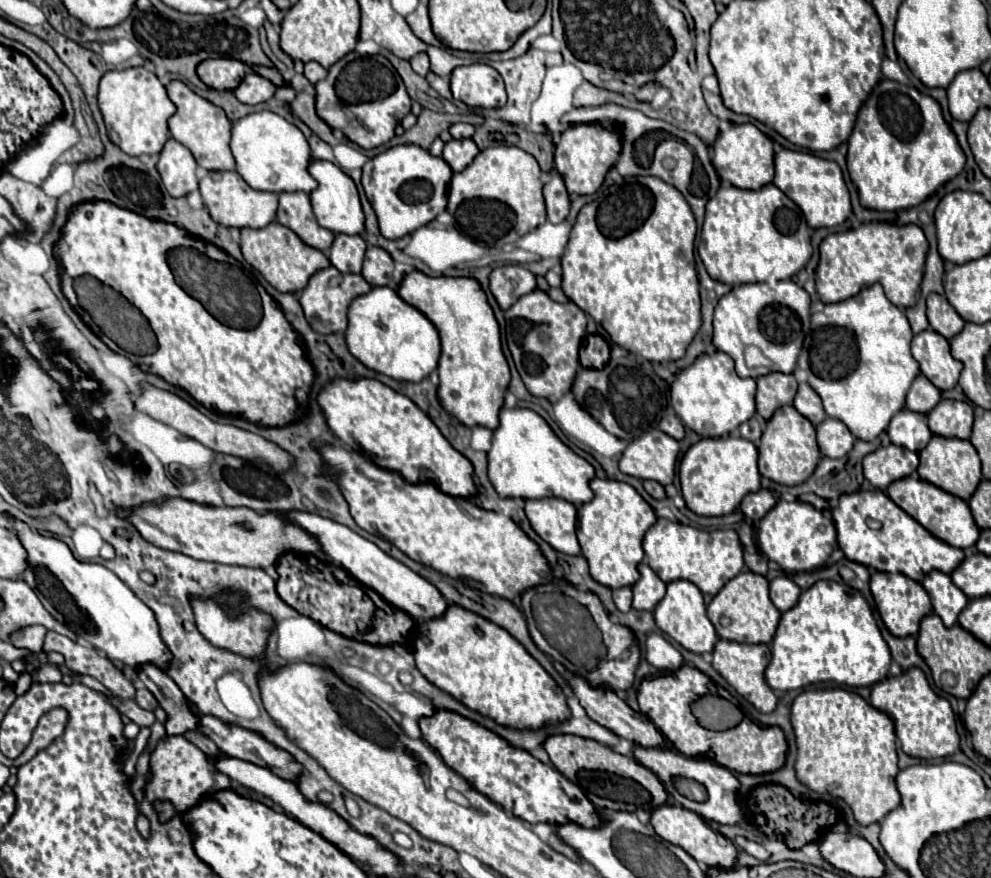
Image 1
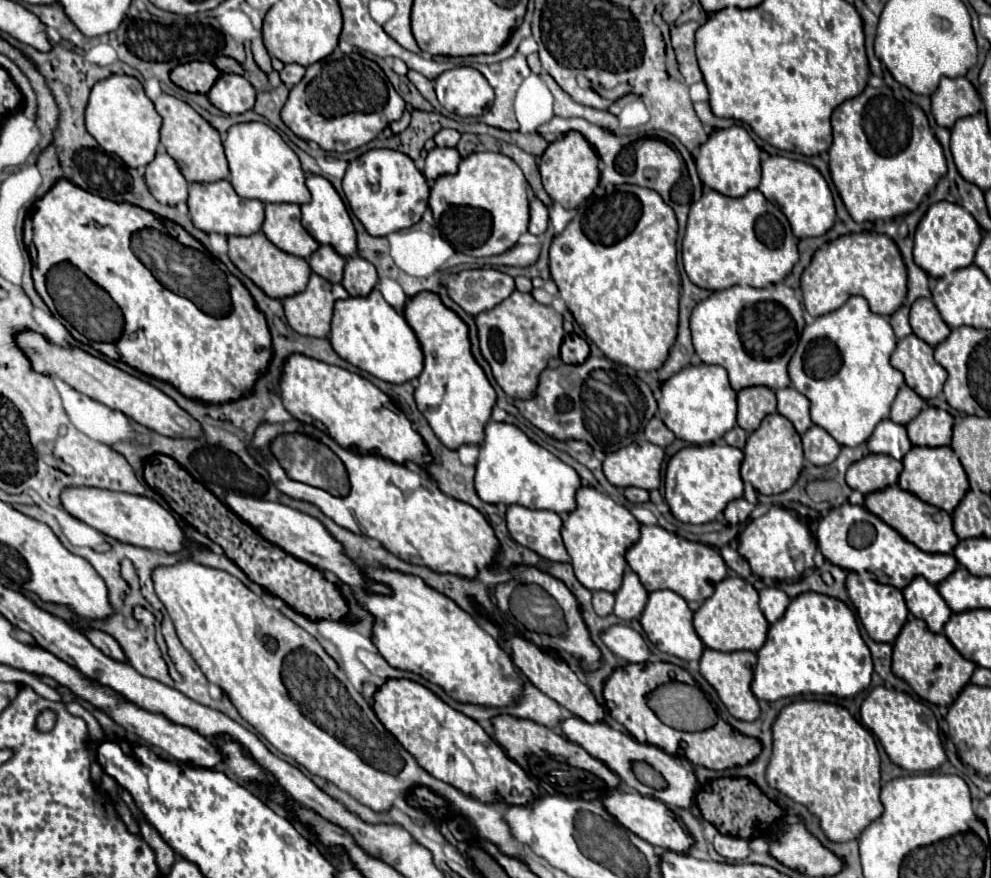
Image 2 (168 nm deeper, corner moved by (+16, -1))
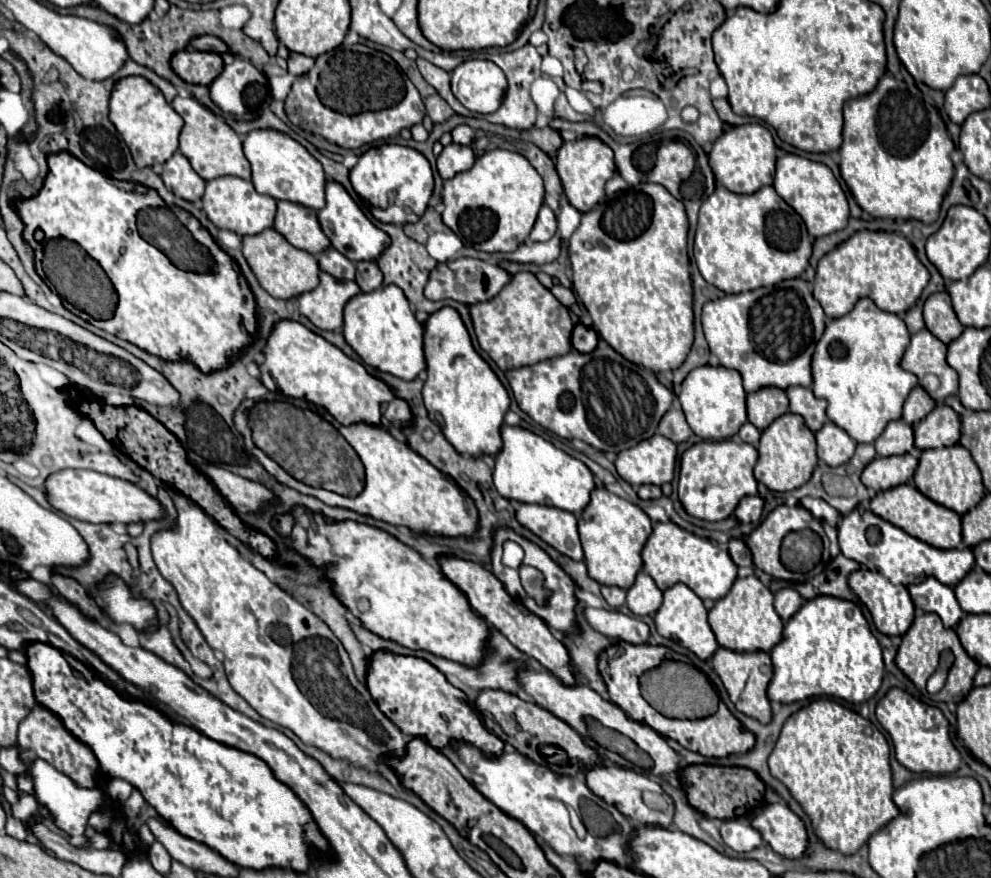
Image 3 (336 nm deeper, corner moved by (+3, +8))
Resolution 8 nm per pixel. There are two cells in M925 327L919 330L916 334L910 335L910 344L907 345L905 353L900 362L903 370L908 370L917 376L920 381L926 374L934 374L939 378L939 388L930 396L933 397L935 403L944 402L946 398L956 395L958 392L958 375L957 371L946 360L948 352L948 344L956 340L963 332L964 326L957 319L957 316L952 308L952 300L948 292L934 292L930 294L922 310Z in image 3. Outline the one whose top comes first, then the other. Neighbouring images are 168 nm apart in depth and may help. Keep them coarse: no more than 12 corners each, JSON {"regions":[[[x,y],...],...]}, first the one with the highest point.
{"regions":[[[946,290],[930,294],[926,329],[946,345],[964,330]],[[923,328],[910,335],[901,368],[939,378],[935,403],[958,392],[948,345]]]}

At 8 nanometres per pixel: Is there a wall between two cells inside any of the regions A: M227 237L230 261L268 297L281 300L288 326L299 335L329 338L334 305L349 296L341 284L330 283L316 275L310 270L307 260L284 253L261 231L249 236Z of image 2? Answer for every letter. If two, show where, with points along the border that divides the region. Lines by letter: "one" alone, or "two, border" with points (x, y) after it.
A: two, border (313, 273), (302, 290), (285, 296), (281, 300)

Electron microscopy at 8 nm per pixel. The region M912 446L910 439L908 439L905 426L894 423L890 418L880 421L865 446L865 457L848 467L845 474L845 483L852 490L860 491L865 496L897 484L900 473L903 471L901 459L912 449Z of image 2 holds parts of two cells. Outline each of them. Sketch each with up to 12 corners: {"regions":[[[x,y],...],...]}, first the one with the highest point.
{"regions":[[[884,419],[866,453],[901,460],[912,449],[905,426]],[[866,453],[845,483],[866,496],[897,484],[901,460]]]}

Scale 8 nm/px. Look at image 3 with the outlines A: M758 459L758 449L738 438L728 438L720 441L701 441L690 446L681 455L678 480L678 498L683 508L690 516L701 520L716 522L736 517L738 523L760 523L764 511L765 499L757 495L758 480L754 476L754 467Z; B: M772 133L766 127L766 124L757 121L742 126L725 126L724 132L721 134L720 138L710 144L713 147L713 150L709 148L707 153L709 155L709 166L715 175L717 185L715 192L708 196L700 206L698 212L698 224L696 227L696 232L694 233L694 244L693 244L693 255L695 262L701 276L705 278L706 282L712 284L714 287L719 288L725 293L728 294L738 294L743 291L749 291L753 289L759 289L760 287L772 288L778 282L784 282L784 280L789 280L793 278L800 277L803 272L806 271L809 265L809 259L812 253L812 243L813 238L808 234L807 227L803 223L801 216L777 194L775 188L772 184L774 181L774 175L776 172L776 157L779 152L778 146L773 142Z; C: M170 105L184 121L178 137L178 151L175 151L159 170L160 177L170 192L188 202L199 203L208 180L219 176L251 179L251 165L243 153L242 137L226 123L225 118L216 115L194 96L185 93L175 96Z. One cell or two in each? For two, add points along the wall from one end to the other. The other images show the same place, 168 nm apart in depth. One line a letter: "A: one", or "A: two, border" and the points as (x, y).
A: two, border (756, 495), (745, 495), (735, 506), (734, 514)
B: two, border (717, 184), (722, 184), (737, 193), (751, 193), (762, 185), (771, 185)
C: two, border (177, 151), (184, 156), (189, 165), (205, 181)

